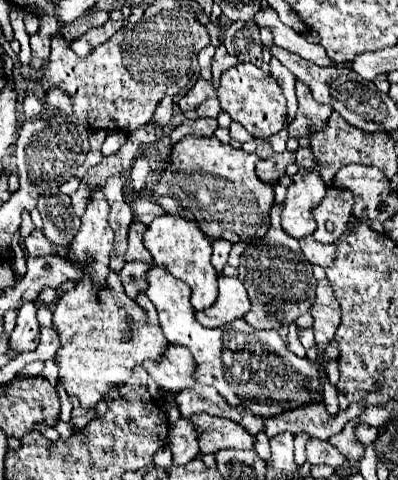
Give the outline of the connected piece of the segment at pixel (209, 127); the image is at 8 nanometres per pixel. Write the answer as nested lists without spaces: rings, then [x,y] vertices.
[[[197,118],[197,120],[185,120],[183,124],[179,124],[171,136],[169,136],[169,146],[177,144],[181,138],[185,136],[213,136],[217,128],[217,120],[215,118]]]

